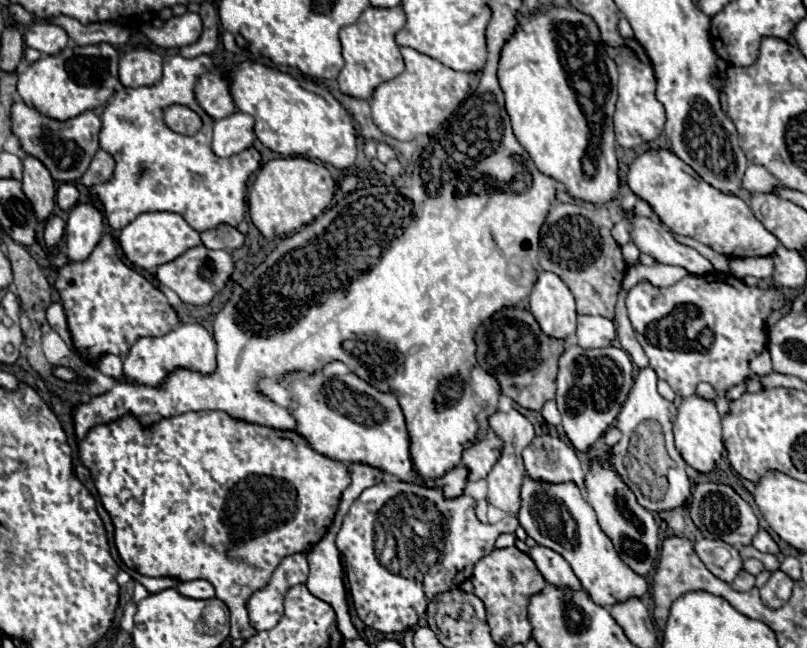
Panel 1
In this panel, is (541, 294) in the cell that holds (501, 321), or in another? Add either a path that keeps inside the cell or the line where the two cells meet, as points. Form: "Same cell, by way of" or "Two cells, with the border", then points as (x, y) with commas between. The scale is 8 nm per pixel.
Two cells, with the border (527, 308), (534, 315), (546, 336), (568, 341)

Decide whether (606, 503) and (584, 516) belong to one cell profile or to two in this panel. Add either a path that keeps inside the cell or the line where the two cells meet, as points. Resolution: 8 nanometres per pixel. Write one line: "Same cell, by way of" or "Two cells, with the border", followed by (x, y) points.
Two cells, with the border (584, 492), (585, 499), (594, 508), (600, 528), (610, 538), (611, 543), (614, 544), (615, 551), (618, 552), (620, 558), (636, 574), (641, 576)

